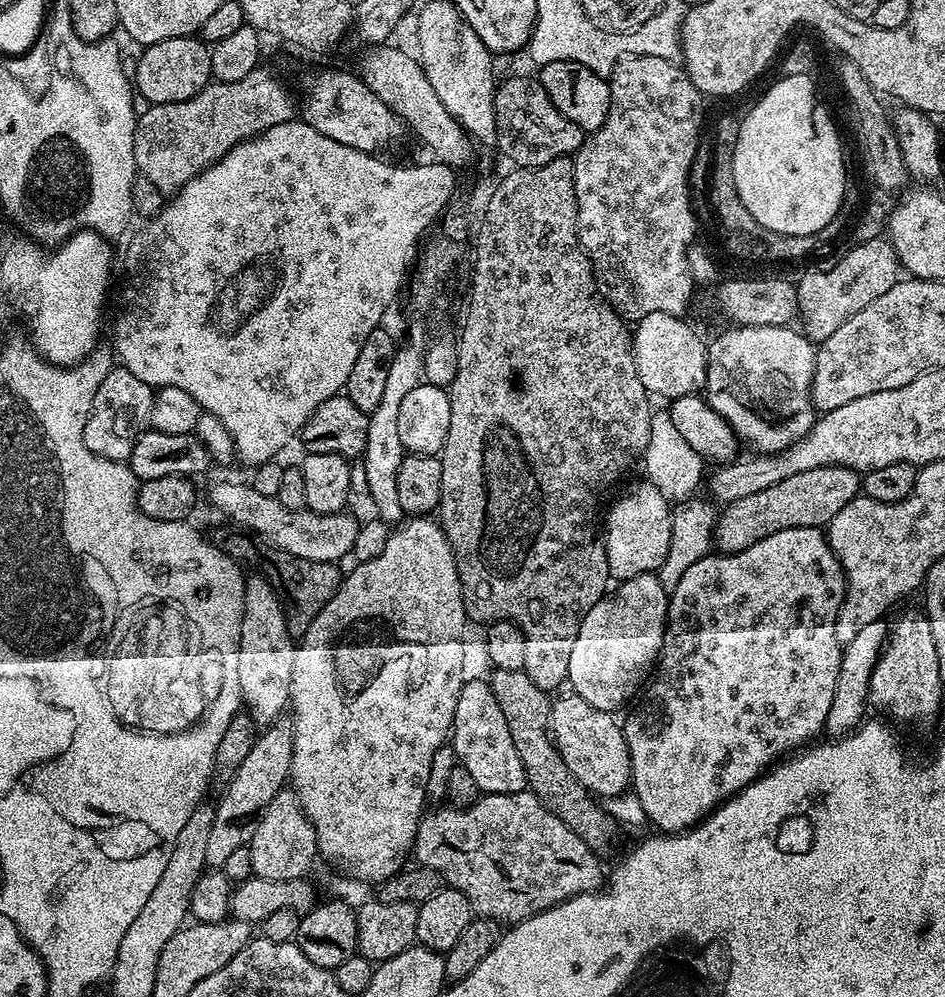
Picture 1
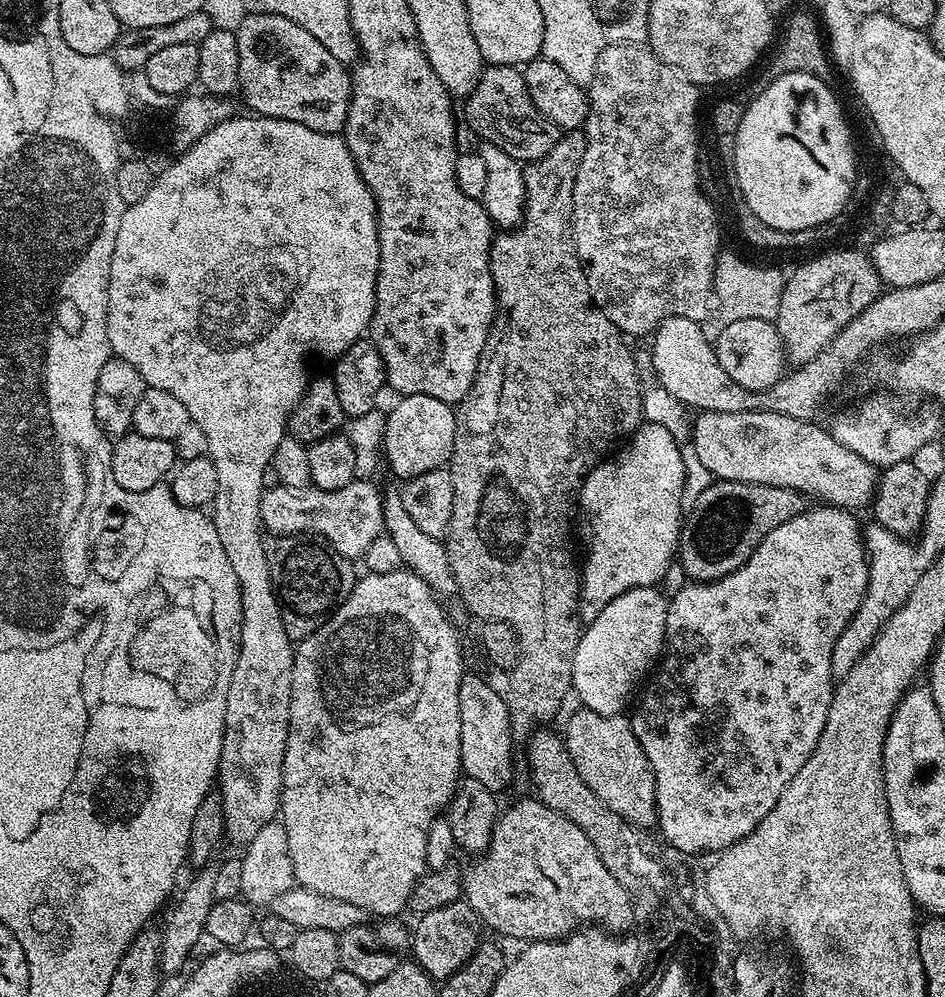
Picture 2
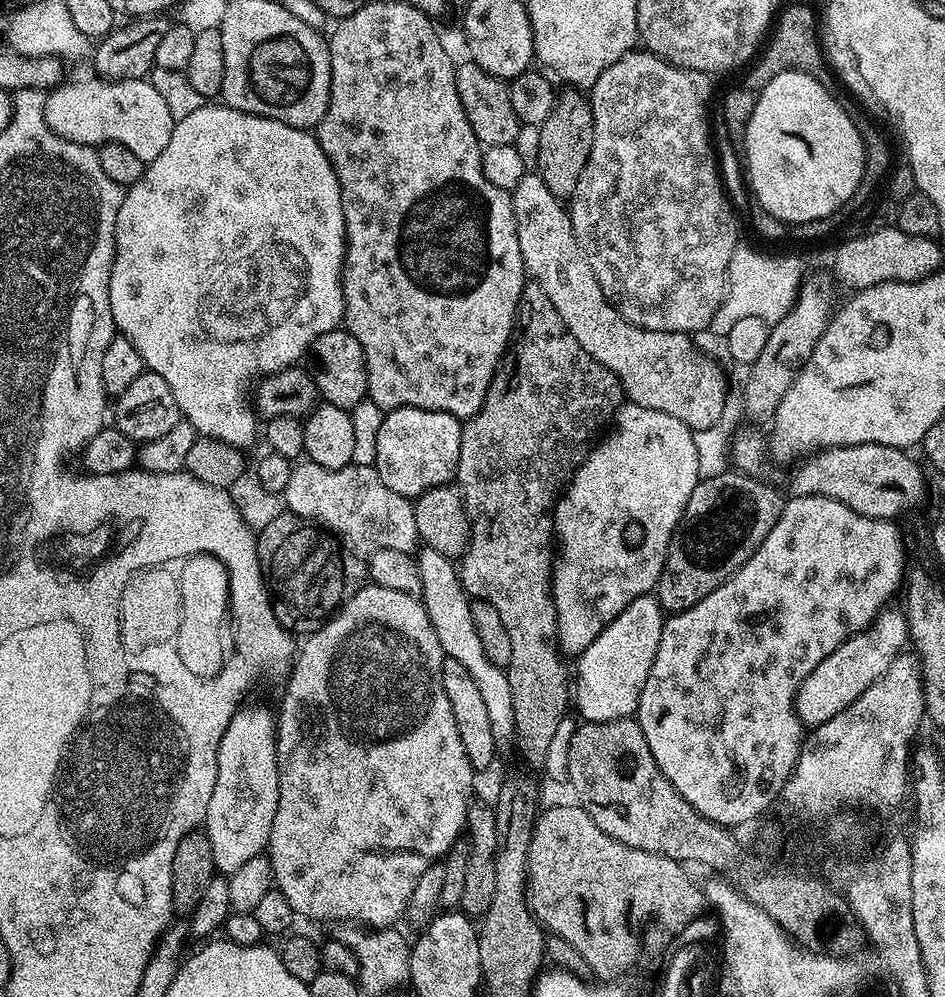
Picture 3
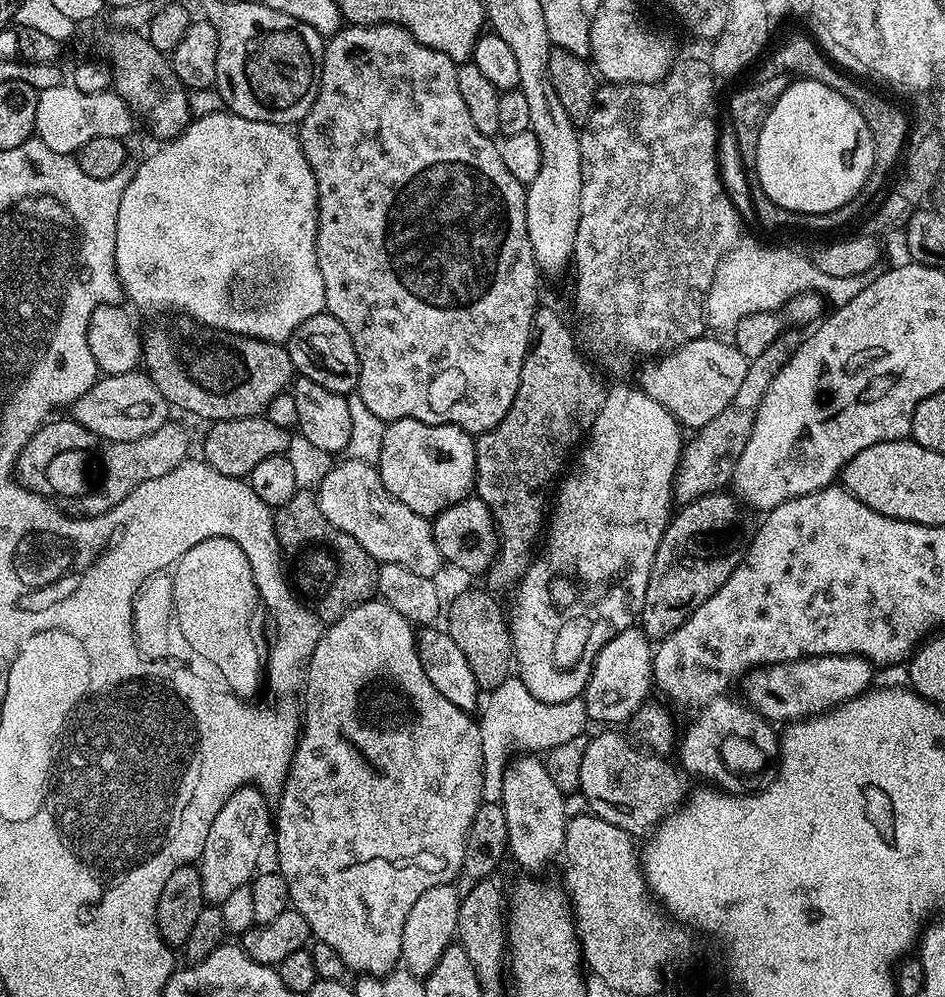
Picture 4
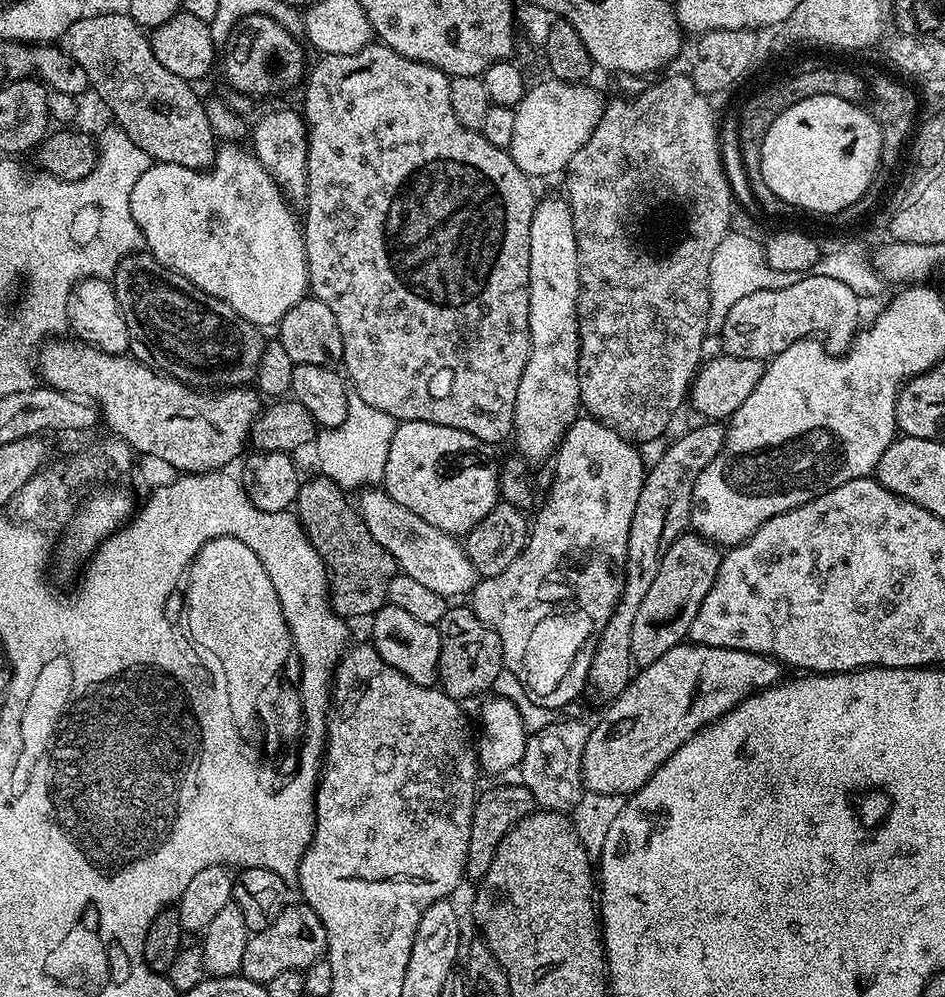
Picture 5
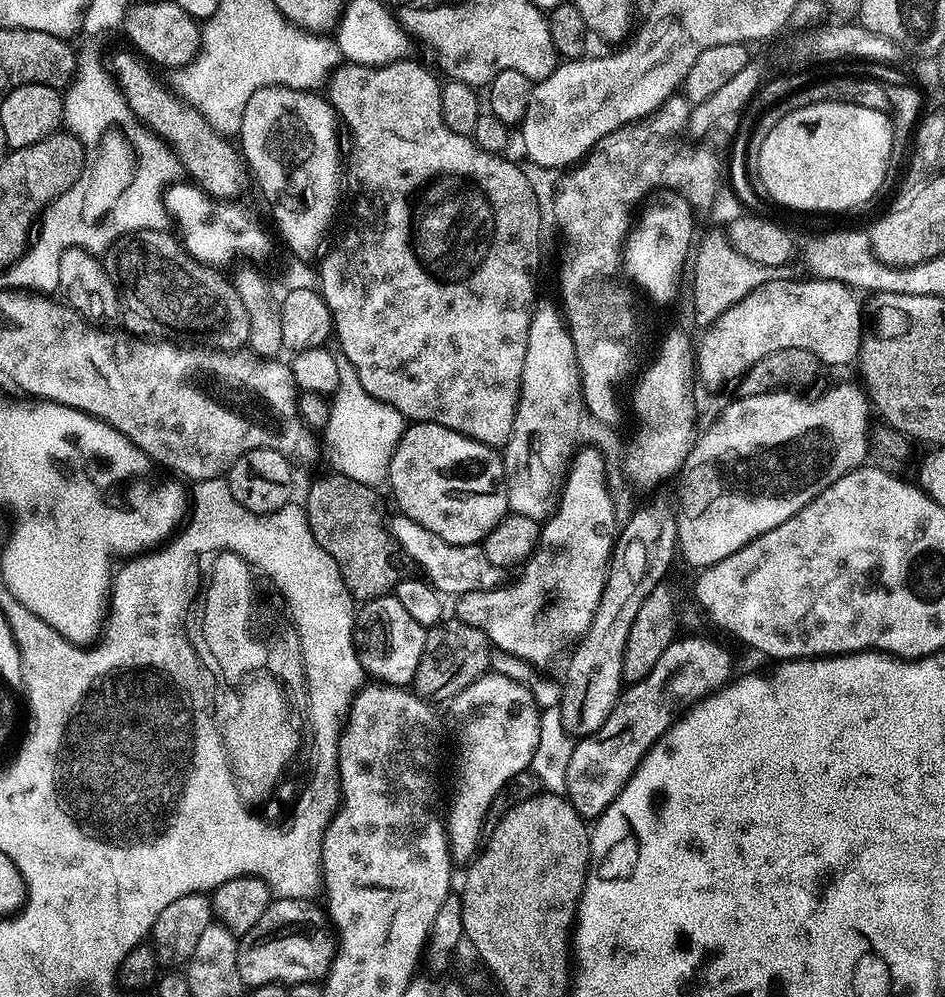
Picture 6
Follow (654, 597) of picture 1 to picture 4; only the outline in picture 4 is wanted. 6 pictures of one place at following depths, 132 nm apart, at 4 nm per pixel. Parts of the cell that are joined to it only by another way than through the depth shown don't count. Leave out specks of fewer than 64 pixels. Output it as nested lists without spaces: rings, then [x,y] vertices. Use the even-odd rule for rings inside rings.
[[[639,626],[617,632],[614,638],[610,638],[610,642],[602,646],[582,697],[589,721],[601,720],[604,726],[620,726],[616,724],[623,720],[631,721],[635,717],[636,711],[649,699],[648,691],[654,688],[653,651],[653,641],[648,639],[644,629]]]

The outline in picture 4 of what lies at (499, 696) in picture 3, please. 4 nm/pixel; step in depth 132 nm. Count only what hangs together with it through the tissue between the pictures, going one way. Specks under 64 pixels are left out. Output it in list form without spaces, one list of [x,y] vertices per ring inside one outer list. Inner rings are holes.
[[[522,754],[513,757],[505,770],[504,786],[502,786],[503,798],[500,803],[506,814],[507,836],[509,855],[526,870],[527,873],[538,874],[555,855],[556,857],[563,851],[565,826],[568,821],[566,814],[565,793],[552,780],[545,763],[534,754]]]

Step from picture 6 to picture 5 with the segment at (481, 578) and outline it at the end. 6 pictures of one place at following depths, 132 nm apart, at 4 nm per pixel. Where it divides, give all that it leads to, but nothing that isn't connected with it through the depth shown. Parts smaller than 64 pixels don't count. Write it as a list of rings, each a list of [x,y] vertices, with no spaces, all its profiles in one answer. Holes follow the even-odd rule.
[[[368,486],[363,490],[358,511],[366,530],[370,530],[370,534],[374,534],[374,542],[378,542],[378,546],[394,558],[397,569],[403,575],[415,578],[421,586],[427,586],[429,590],[434,590],[434,594],[442,594],[446,598],[467,597],[471,593],[478,577],[463,543],[457,537],[438,530],[438,526],[430,526],[430,522],[418,518],[414,510],[406,510],[406,506],[394,502],[383,487]]]

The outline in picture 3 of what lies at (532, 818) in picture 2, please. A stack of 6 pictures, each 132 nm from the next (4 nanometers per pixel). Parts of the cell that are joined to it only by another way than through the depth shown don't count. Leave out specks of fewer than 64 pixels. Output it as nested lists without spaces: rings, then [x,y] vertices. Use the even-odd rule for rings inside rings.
[[[576,802],[571,804],[556,804],[553,808],[548,808],[539,813],[536,818],[536,825],[530,838],[530,850],[528,851],[528,899],[532,906],[532,913],[541,925],[551,935],[565,939],[582,956],[586,964],[595,964],[596,971],[601,972],[611,980],[611,974],[620,972],[632,963],[632,957],[636,953],[635,927],[639,925],[639,920],[643,920],[649,913],[655,911],[664,917],[664,920],[676,922],[680,926],[685,925],[687,920],[691,920],[699,909],[703,909],[703,896],[692,887],[692,884],[685,880],[689,874],[689,869],[683,863],[674,858],[666,857],[662,853],[643,853],[632,851],[631,846],[611,837],[598,828],[590,814]]]

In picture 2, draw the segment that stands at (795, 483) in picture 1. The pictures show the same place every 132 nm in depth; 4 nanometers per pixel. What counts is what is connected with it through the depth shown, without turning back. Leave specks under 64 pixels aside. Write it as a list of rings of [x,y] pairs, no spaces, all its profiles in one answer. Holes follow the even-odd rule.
[[[716,480],[702,491],[695,507],[683,517],[678,563],[685,577],[697,584],[708,584],[738,570],[758,550],[770,530],[778,530],[782,522],[790,522],[805,507],[805,497],[789,488]]]

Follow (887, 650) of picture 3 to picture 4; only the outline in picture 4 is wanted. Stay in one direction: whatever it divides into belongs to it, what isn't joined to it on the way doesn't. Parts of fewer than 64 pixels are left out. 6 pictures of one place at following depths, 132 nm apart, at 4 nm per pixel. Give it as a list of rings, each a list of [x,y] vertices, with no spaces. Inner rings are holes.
[[[804,656],[781,664],[765,664],[743,677],[743,699],[769,722],[807,720],[869,691],[874,684],[872,671],[874,665],[866,656]]]

